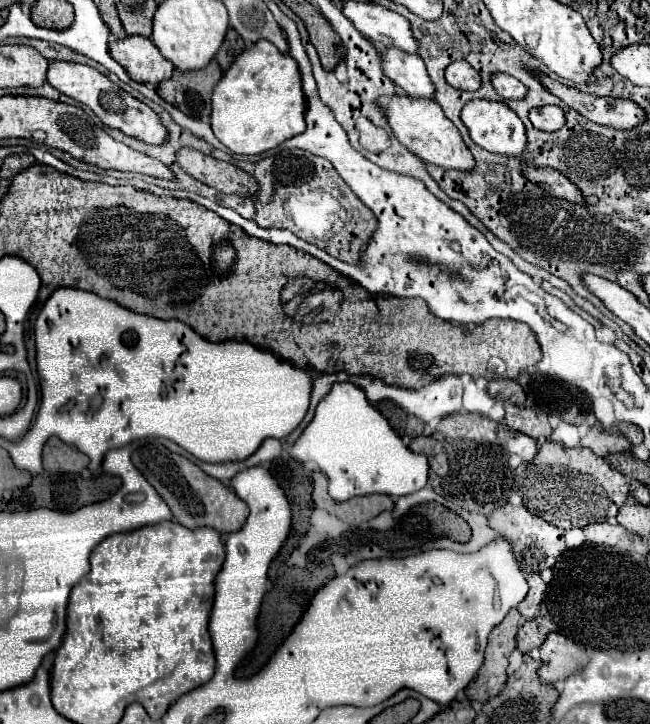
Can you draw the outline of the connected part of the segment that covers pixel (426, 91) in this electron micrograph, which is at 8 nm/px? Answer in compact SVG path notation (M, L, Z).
M387 49L381 53L385 75L407 95L415 99L435 101L435 85L427 77L427 69L419 55L409 55L401 49Z

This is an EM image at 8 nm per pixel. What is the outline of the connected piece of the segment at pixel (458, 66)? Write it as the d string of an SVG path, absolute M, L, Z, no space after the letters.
M467 61L451 63L445 69L445 79L451 87L463 91L477 91L481 87L481 75Z

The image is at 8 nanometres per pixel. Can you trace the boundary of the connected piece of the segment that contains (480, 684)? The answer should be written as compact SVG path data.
M511 609L507 617L499 625L495 625L495 631L491 631L485 649L485 661L475 681L465 689L469 699L487 701L489 697L497 695L503 683L507 681L507 665L509 665L509 655L515 649L519 617L521 617L519 611Z

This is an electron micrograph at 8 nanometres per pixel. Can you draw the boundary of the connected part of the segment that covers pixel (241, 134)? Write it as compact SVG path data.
M257 41L235 57L213 89L211 127L215 137L237 155L259 155L305 131L305 95L293 57Z

